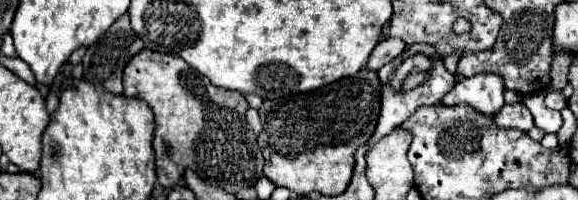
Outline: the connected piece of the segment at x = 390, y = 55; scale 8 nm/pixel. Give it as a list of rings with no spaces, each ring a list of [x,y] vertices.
[[[386,38],[386,40],[378,42],[378,46],[372,50],[370,60],[368,60],[366,66],[372,68],[372,70],[380,70],[384,64],[388,64],[396,56],[400,56],[404,48],[406,46],[404,46],[404,42],[400,38]]]

